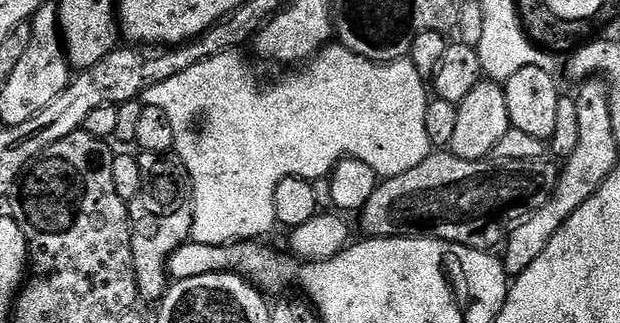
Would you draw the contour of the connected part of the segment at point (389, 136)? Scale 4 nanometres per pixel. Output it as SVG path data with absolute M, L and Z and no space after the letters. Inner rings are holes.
M333 43L322 49L304 67L298 68L296 71L286 72L289 74L282 81L277 81L274 85L260 85L256 75L253 74L252 67L245 62L243 54L244 52L234 51L215 55L211 59L203 59L203 63L195 63L195 67L187 67L187 71L179 71L179 75L171 75L171 79L163 79L163 83L155 83L155 87L147 87L147 91L143 91L143 95L139 99L142 106L159 107L159 111L163 111L167 115L167 120L171 122L171 128L175 131L173 148L176 156L180 157L187 167L189 178L193 184L192 240L196 244L231 245L235 241L261 239L264 233L271 232L277 225L275 187L279 187L279 183L288 177L328 178L339 162L345 158L353 158L362 161L369 173L384 179L403 175L412 169L421 169L430 160L431 146L427 139L427 127L423 127L423 119L427 115L430 98L425 97L425 89L427 93L426 82L407 59L378 63L355 55L340 43Z

